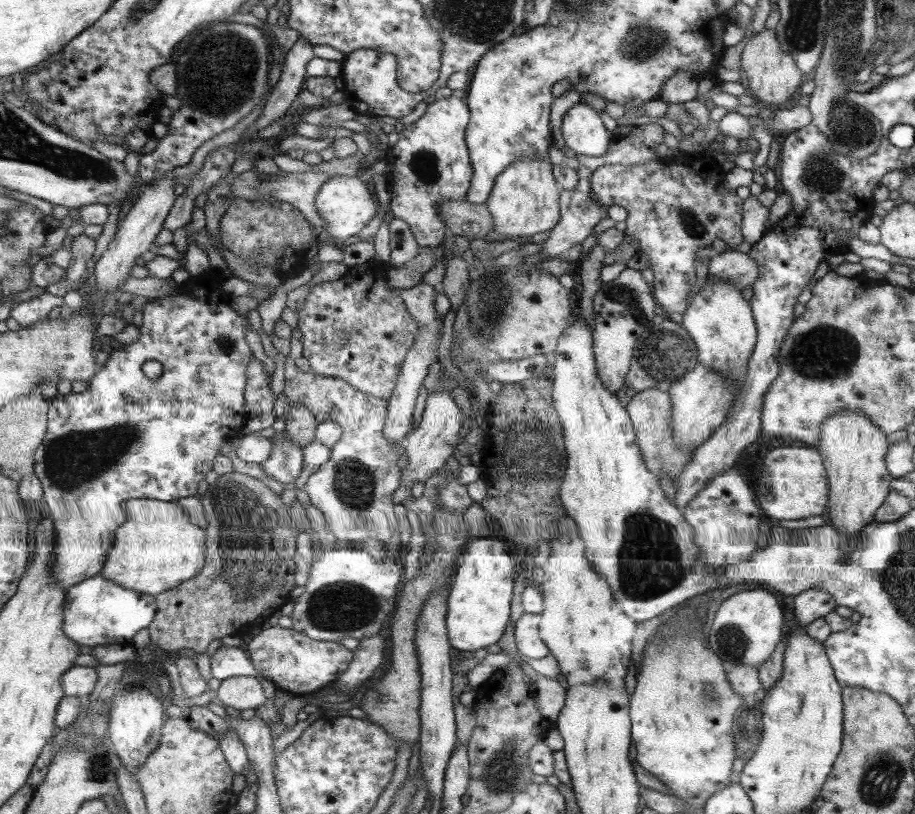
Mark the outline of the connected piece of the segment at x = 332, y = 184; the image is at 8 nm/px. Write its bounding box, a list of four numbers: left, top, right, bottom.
[315,176,376,240]

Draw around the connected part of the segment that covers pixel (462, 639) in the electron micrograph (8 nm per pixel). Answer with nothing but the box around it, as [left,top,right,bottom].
[446,538,516,653]

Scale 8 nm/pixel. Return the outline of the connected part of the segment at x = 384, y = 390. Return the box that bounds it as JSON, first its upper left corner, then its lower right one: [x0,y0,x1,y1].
[297,258,419,401]

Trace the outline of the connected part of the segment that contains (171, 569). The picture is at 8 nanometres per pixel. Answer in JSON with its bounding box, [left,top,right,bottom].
[102,499,207,597]

